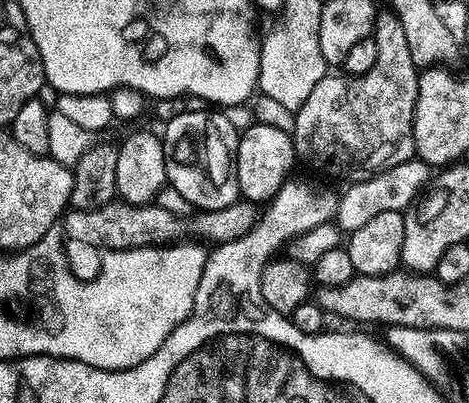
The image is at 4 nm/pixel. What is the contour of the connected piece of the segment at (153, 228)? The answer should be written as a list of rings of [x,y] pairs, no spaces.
[[[115,199],[108,205],[95,210],[76,210],[71,208],[61,218],[60,229],[67,238],[78,245],[91,245],[97,251],[111,249],[149,249],[156,245],[171,242],[184,225],[183,218],[164,211],[156,203],[149,205],[128,205],[121,199]]]

